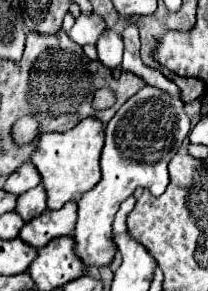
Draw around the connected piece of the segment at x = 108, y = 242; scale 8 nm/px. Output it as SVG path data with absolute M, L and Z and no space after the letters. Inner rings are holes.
M144 86L110 120L110 124L106 126L106 144L100 158L102 180L96 184L96 188L86 192L78 200L78 220L76 220L76 230L72 234L76 240L76 254L82 258L82 262L88 268L98 268L112 262L116 252L112 236L112 220L120 204L128 196L132 196L138 186L150 190L150 194L154 196L160 196L166 190L168 186L166 166L172 160L172 156L176 156L176 152L180 150L182 140L186 138L188 132L190 132L190 120L184 112L182 100L172 98L170 94L154 86ZM174 118L180 120L180 126L172 126ZM162 128L172 128L172 136L160 136Z

